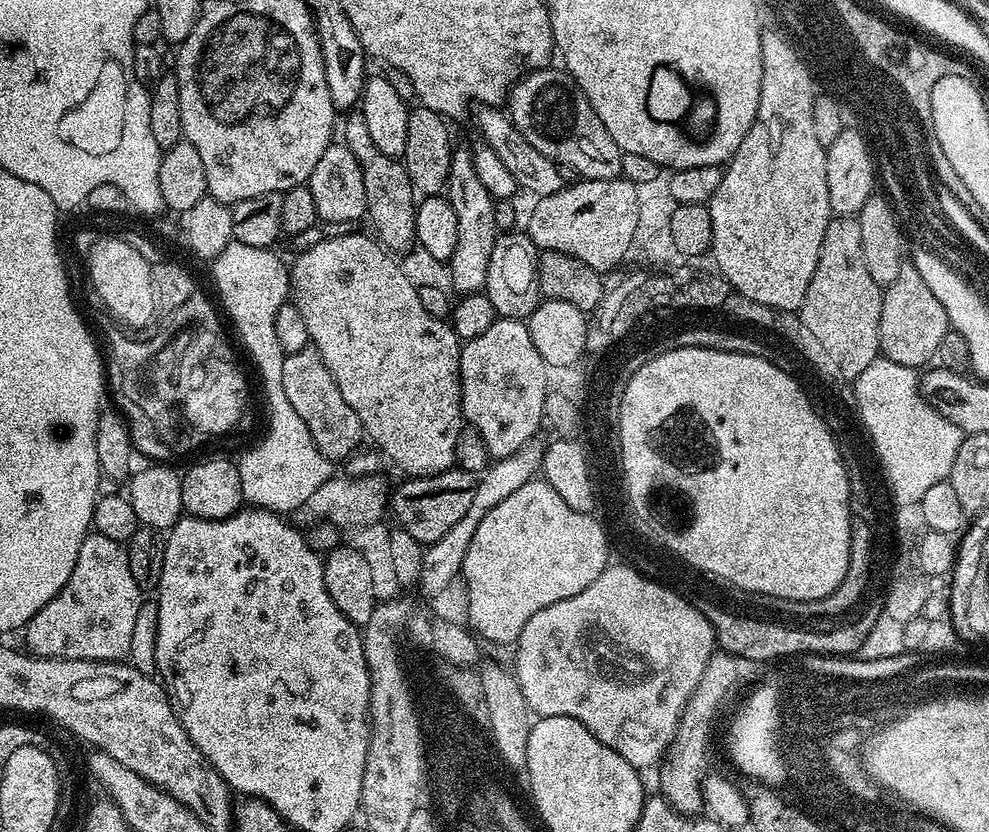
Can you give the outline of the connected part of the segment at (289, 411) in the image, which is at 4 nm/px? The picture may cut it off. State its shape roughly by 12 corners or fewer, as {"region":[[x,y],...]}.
{"region":[[233,240],[211,265],[268,395],[268,433],[238,460],[251,507],[289,514],[332,479],[282,390],[290,272]]}

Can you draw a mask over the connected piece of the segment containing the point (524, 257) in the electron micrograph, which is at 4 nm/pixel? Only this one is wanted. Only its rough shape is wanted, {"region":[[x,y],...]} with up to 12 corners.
{"region":[[497,235],[482,289],[497,317],[527,321],[542,299],[538,249]]}

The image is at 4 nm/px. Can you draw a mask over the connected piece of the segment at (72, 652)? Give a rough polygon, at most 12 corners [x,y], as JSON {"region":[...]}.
{"region":[[93,531],[27,651],[123,661],[140,587],[127,547]]}

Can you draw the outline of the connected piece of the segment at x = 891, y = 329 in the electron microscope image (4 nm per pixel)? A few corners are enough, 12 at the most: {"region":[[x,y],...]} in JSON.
{"region":[[911,270],[883,289],[883,359],[917,370],[950,331]]}

